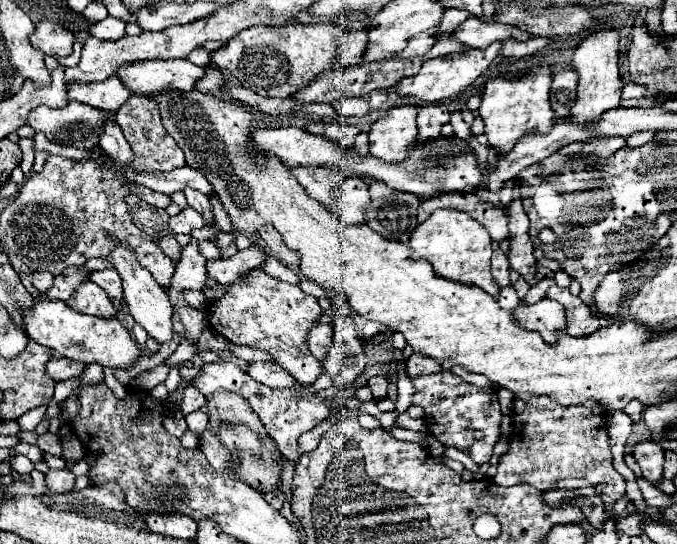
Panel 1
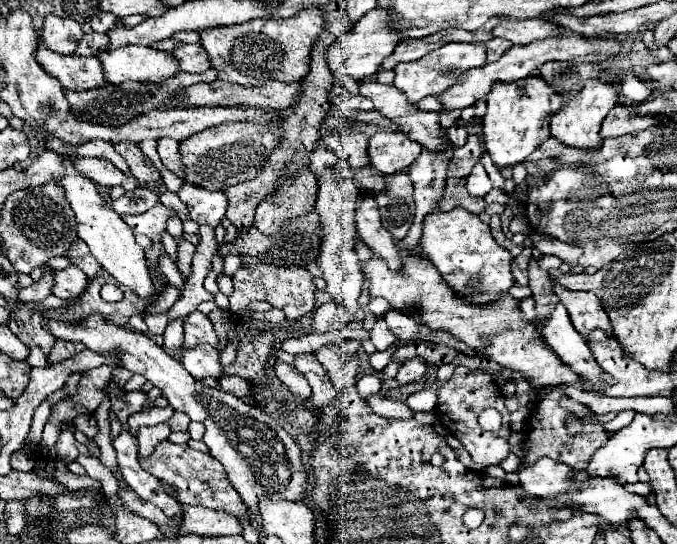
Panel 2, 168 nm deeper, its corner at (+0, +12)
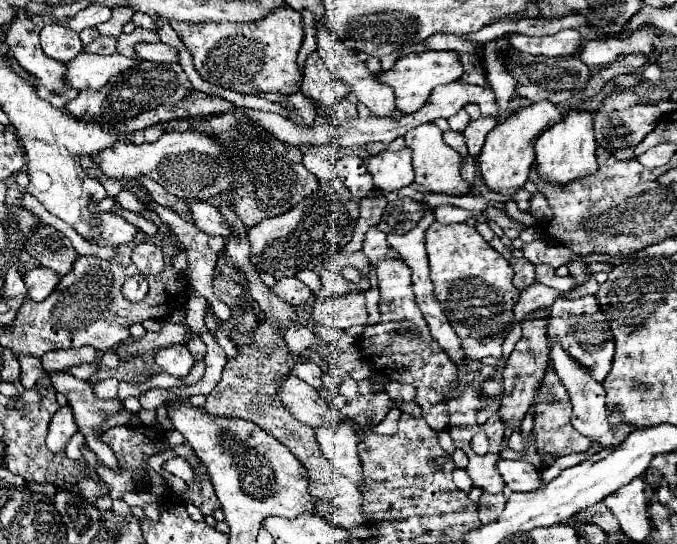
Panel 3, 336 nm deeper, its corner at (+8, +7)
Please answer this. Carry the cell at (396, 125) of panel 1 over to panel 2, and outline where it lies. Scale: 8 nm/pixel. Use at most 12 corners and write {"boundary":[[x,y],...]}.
{"boundary":[[405,134],[369,140],[371,166],[399,174],[417,160],[421,144]]}

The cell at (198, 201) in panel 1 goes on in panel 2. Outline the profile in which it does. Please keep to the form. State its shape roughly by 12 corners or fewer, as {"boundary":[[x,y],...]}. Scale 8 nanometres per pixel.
{"boundary":[[193,184],[177,196],[189,218],[217,228],[225,218],[227,196]]}

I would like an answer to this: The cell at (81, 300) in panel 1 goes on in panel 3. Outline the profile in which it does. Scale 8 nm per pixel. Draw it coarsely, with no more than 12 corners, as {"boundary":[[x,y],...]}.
{"boundary":[[47,267],[23,275],[27,295],[33,301],[47,299],[59,275]]}

